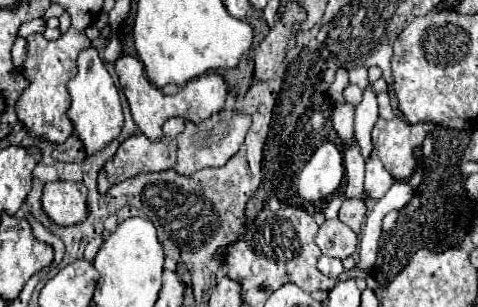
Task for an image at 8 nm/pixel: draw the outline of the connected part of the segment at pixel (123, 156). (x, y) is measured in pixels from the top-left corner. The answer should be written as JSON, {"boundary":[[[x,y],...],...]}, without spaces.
{"boundary":[[[172,117],[164,123],[164,137],[158,141],[150,141],[146,135],[130,135],[124,139],[112,159],[106,161],[104,169],[98,175],[98,191],[106,193],[112,185],[134,177],[138,173],[148,173],[148,171],[164,171],[172,169],[176,165],[176,135],[184,131],[184,119],[182,117]]]}

